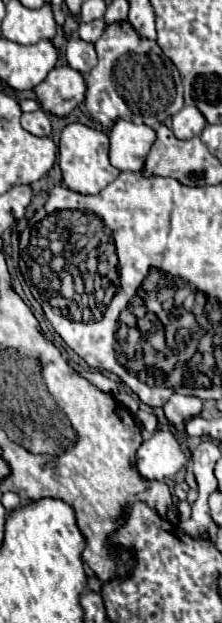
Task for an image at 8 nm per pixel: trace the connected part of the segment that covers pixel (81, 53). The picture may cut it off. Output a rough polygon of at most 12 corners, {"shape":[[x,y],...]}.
{"shape":[[69,40],[67,62],[81,74],[97,64],[93,44]]}

